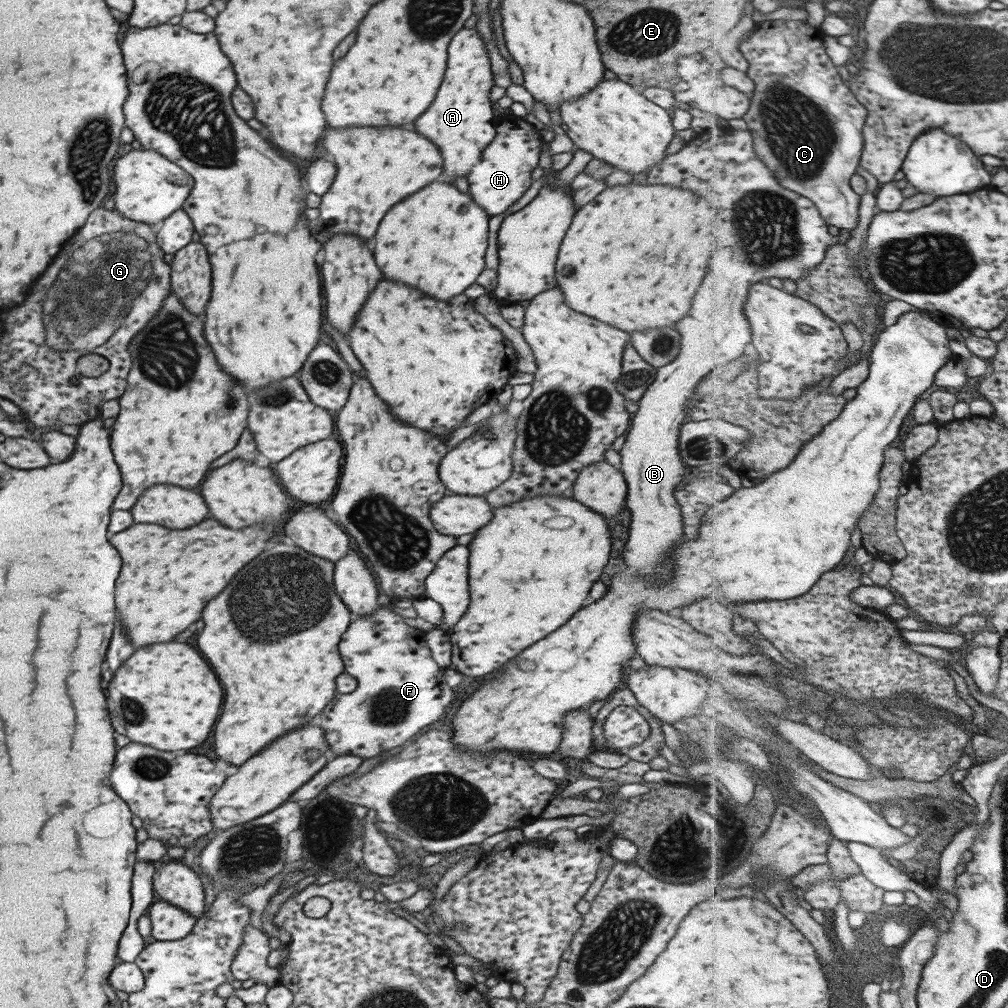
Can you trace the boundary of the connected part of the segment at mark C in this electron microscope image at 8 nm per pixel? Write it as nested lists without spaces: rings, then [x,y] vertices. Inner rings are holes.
[[[777,19],[775,21],[762,22],[753,33],[741,42],[740,50],[743,52],[743,56],[750,62],[748,75],[756,84],[755,92],[751,97],[752,103],[749,112],[744,116],[742,125],[754,132],[755,148],[759,146],[757,150],[761,150],[761,152],[757,152],[757,156],[759,156],[759,160],[763,160],[769,166],[769,170],[775,174],[775,178],[779,180],[779,184],[813,200],[827,225],[849,231],[853,236],[853,231],[857,230],[860,226],[862,196],[852,187],[852,178],[853,175],[857,174],[857,168],[861,164],[865,150],[864,128],[868,118],[868,108],[855,96],[855,93],[849,88],[848,84],[843,81],[839,70],[835,67],[836,64],[833,63],[830,56],[827,56],[827,48],[823,46],[825,44],[825,37],[827,36],[819,27],[815,28],[815,26],[811,26],[806,21]]]

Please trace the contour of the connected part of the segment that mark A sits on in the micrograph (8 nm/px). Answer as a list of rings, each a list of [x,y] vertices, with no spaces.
[[[461,27],[457,30],[457,34],[451,38],[449,46],[447,46],[447,70],[443,74],[443,80],[437,88],[437,92],[433,97],[433,102],[429,104],[429,108],[421,114],[421,118],[415,120],[415,130],[417,134],[421,134],[423,138],[427,138],[431,144],[437,146],[441,158],[443,158],[443,170],[447,170],[447,178],[443,178],[443,182],[453,184],[455,178],[465,178],[467,172],[481,160],[481,152],[483,148],[493,140],[498,126],[493,111],[491,111],[491,102],[489,100],[489,89],[493,85],[493,74],[491,74],[491,64],[489,64],[489,56],[485,50],[485,44],[479,36],[479,32],[475,28]]]

